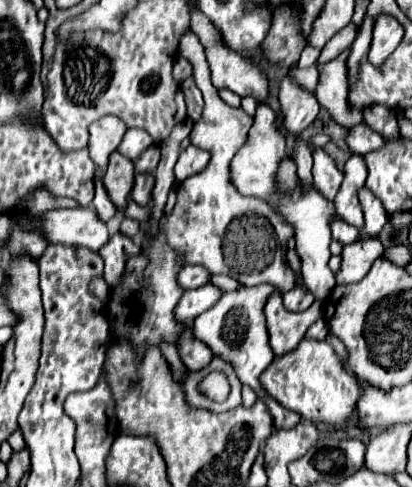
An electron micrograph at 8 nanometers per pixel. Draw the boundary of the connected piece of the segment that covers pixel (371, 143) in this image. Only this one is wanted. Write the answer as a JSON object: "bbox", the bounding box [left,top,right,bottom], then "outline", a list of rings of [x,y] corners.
{"bbox":[345,123,383,155],"outline":[[[359,123],[351,129],[347,129],[347,135],[345,135],[345,143],[349,145],[349,149],[353,153],[359,153],[359,155],[365,155],[369,151],[375,151],[377,147],[383,145],[383,137],[373,131],[367,123]]]}

